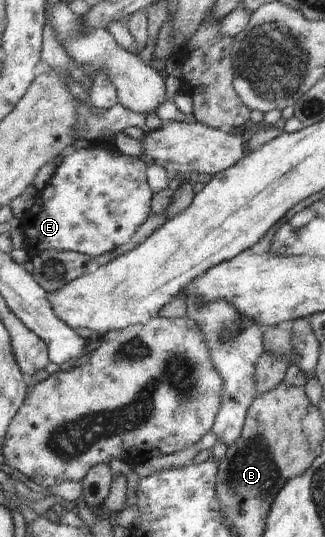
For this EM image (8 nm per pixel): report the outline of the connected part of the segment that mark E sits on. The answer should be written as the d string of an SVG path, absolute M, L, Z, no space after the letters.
M112 141L76 145L64 155L51 184L39 192L37 208L23 214L27 250L76 251L95 257L130 243L154 212L147 168L141 159L119 152Z

